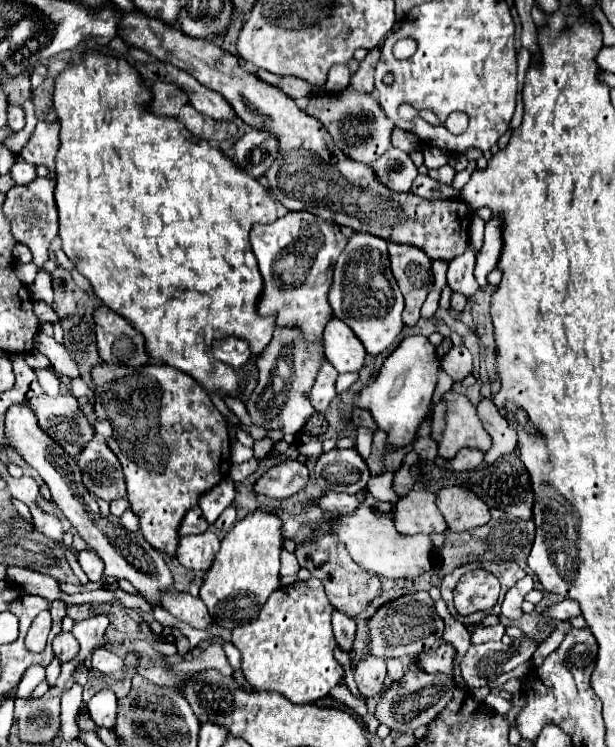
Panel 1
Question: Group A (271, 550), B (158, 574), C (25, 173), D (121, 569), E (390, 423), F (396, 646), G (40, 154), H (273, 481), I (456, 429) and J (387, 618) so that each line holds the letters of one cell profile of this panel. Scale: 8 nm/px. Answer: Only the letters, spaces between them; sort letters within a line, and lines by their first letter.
A
B D
C
E
F J
G
H
I

